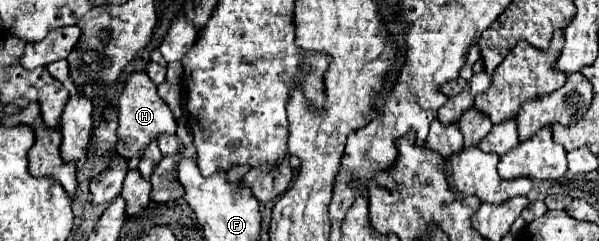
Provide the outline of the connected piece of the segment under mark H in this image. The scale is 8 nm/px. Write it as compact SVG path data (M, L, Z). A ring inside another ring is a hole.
M137 71L133 73L127 83L125 89L119 97L119 129L117 129L117 153L123 159L131 159L131 157L141 157L145 147L157 139L159 135L175 135L175 119L171 109L167 107L167 103L163 99L159 99L157 95L157 87L153 85L153 81L145 75L145 71Z

